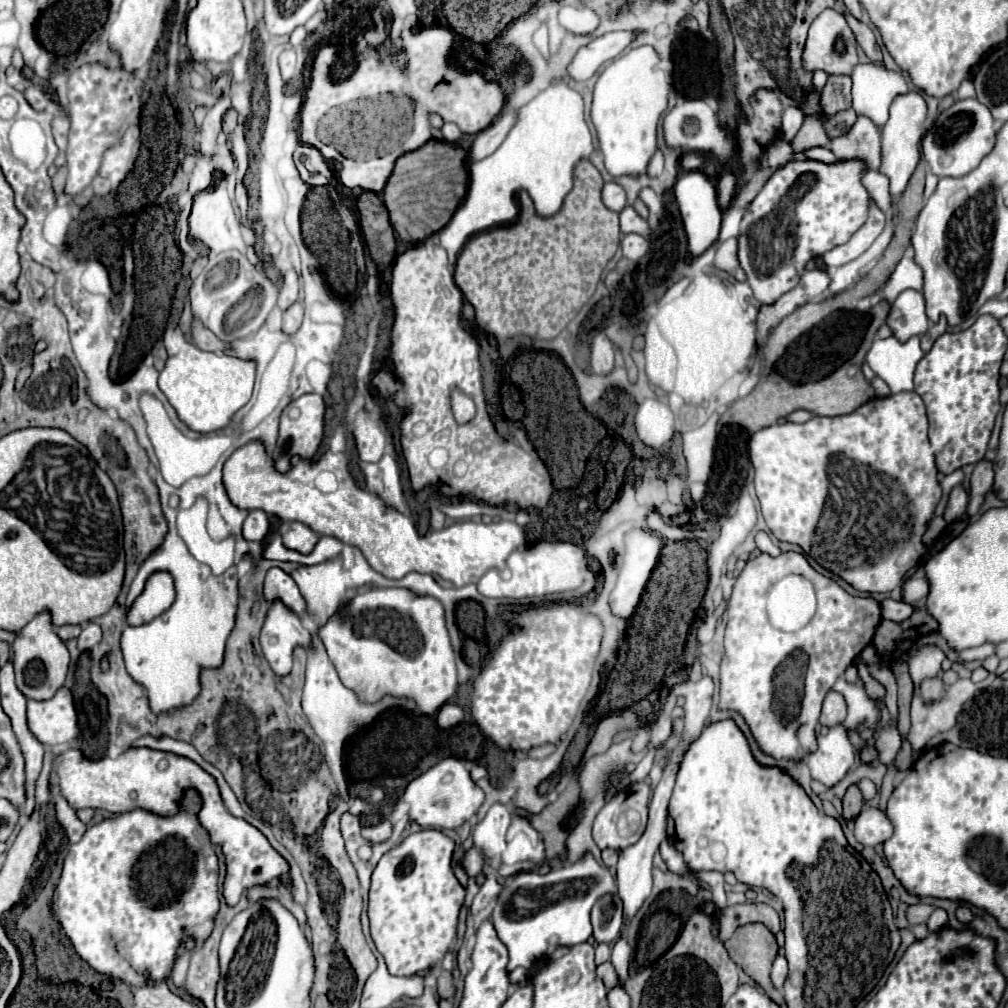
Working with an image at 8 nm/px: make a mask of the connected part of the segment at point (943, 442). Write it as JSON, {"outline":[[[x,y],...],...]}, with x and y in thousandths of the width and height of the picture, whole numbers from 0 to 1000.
{"outline":[[[970,317],[960,327],[935,331],[913,357],[907,387],[917,397],[923,417],[923,440],[933,470],[968,460],[976,454],[980,437],[992,409],[992,361],[998,349],[998,331],[992,319]]]}

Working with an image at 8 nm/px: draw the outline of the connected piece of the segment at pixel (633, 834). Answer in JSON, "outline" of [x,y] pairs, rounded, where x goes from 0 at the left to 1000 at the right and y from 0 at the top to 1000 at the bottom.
{"outline":[[[641,776],[637,778],[625,778],[621,784],[613,786],[591,810],[589,815],[589,833],[595,843],[609,841],[609,843],[619,843],[633,835],[633,831],[639,827],[641,813],[643,813],[643,792],[645,792],[645,780]]]}

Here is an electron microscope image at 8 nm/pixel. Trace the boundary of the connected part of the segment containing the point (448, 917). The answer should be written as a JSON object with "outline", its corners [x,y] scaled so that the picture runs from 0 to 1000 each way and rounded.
{"outline":[[[417,823],[383,845],[369,867],[367,923],[375,944],[391,968],[409,968],[427,960],[438,952],[452,931],[454,905],[462,883],[450,869],[450,841],[452,835],[437,823]]]}

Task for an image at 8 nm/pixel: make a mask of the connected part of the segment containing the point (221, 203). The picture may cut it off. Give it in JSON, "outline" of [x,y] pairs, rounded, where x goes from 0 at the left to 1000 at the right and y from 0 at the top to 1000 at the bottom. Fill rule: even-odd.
{"outline":[[[210,185],[194,192],[188,212],[188,234],[200,238],[210,250],[244,248],[228,194],[222,187]]]}

